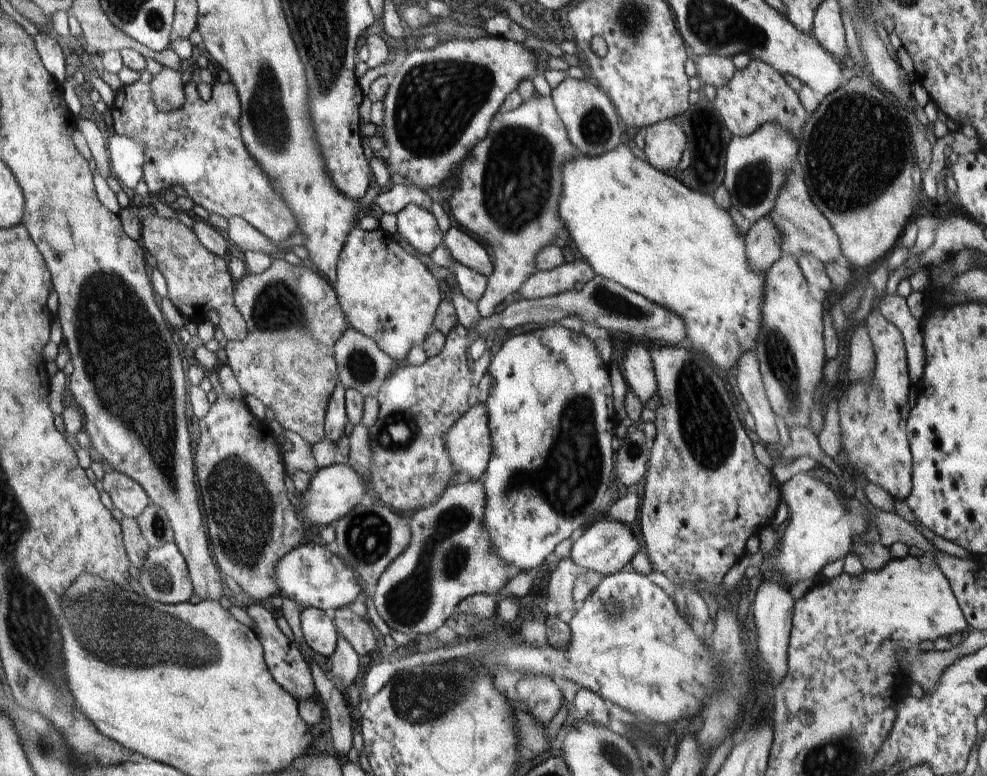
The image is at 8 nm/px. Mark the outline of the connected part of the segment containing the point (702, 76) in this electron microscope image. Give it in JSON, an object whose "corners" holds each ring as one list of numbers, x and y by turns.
{"corners":[[714,54,700,56,696,60,696,69,700,82,710,84,710,86,714,86,715,88,724,86,734,76,736,70,732,58]]}

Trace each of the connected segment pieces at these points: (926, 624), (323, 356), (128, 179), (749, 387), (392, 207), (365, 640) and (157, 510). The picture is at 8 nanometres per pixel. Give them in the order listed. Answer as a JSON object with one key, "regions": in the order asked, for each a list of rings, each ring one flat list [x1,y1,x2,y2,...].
{"regions":[[[929,554,920,558,911,555,892,557,882,570,865,570,858,580,860,589,856,608,872,632,878,632,886,640,900,640,914,645,924,640,934,643,938,638,948,639,969,626,946,576]],[[273,260,272,265,262,273,247,273,242,279,236,279,235,292,234,292,234,306,238,308,238,312,242,314,244,321,247,325,248,335,242,341,228,341,228,344,224,347,226,350,226,356,228,357,228,365,232,368,236,380,242,388,243,395,250,394,262,402,264,407,270,408,274,415,276,415,276,421,282,426,282,428,290,430,301,436,310,445,316,445,322,438,324,438,325,430,325,415,326,406,328,406,328,400,332,396,332,392,336,389,338,384,338,372,335,360,335,345,340,339,340,336,344,334,349,328,348,320,338,303,338,298,334,287,329,283,327,279,322,278,318,272,306,268,306,266,293,266,286,260]],[[116,133,108,140,108,154,113,175,120,184,136,189,143,180,144,148,132,138]],[[756,350,744,352,736,362,736,384,756,423,756,436,770,449,779,447,779,433,759,372]],[[394,185,383,189,373,204,378,204,384,214,396,214,410,204,431,212,432,198,416,186]],[[346,607,338,608,330,615,339,634,342,634,342,638,359,656,375,656,374,648,377,643,370,624]],[[150,502,138,516,137,522,142,536,148,540,149,548,160,548,166,542,174,541,170,520,164,508,160,508,158,504]]]}

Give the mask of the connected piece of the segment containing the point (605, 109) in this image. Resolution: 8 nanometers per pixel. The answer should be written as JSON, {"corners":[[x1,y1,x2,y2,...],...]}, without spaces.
{"corners":[[566,77,552,90,552,100,558,117,566,128,568,139,578,148,579,153,598,156,608,150,614,150,624,140,616,108,607,94,591,79,577,80]]}

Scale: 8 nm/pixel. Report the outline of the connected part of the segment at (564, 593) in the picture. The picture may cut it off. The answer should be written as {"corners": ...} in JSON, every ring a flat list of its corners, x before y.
{"corners":[[568,557,550,574,548,598,557,610,565,611,572,605,574,582,581,572,582,568]]}

